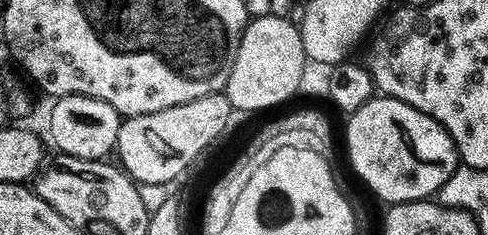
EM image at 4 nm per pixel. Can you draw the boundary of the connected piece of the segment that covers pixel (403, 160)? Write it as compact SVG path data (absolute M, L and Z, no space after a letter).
M374 96L368 97L358 108L355 109L353 116L348 117L347 121L347 158L351 161L351 166L355 169L355 174L383 201L383 204L394 204L396 202L422 202L430 199L432 196L438 195L439 190L445 184L445 180L449 180L449 176L453 176L455 170L460 169L461 159L459 149L455 147L455 141L449 136L449 132L437 120L433 120L425 112L418 111L410 104L401 101L401 99L390 96Z

